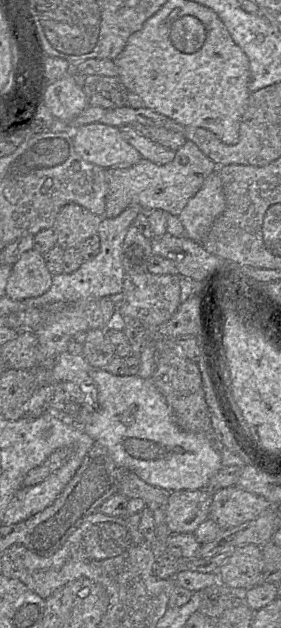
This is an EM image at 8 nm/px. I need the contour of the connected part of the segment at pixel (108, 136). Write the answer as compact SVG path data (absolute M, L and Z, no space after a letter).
M86 124L72 131L72 140L75 151L83 160L104 169L130 167L142 159L114 126Z

